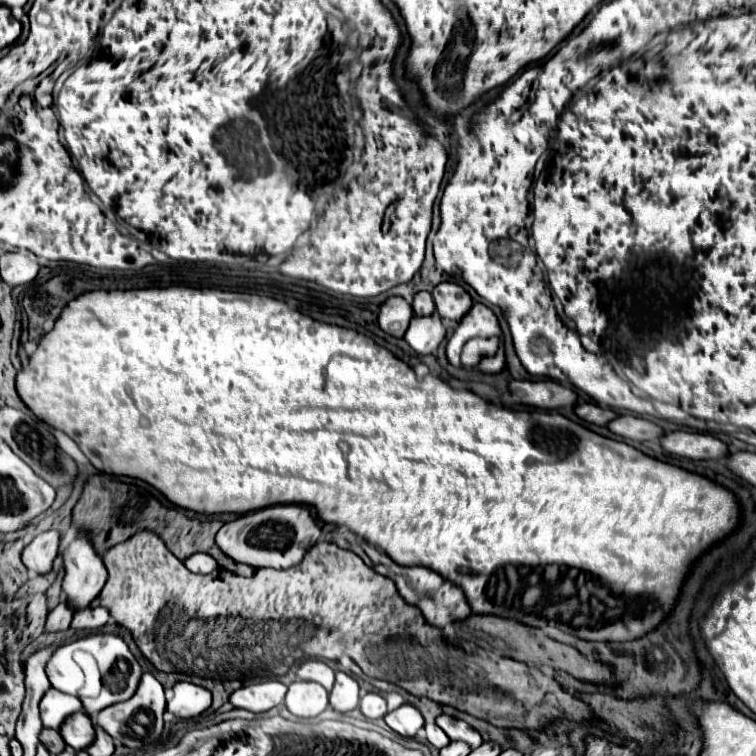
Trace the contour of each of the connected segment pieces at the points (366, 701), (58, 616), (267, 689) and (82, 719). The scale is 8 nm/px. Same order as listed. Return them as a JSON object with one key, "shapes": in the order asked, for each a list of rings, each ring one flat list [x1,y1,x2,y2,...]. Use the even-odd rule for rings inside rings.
{"shapes":[[[370,692,370,694,366,694,366,696,360,700,360,712,362,712,368,720,384,718,384,714,388,712,388,710,386,710,386,700,384,700,380,694]],[[58,604,46,618,46,632,60,632,66,630,72,622,72,614,70,608,66,608,66,604]],[[266,680,252,686,244,686,230,696,234,708,244,708,254,714,268,712,284,702,286,686,278,680]],[[84,712,70,714,64,724,60,726,60,734,68,746,74,750,84,750,94,742,94,726,90,722,90,716]]]}

